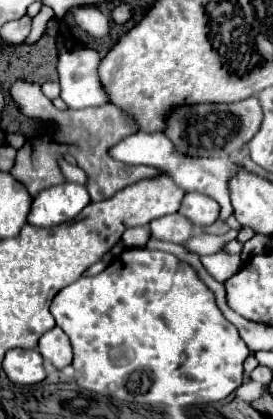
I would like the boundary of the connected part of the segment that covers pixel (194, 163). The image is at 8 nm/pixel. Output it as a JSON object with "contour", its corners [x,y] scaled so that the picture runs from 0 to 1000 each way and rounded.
{"contour":[[[509,313],[509,317],[465,322],[458,332],[421,341],[414,351],[399,351],[392,365],[421,384],[443,384],[443,389],[465,389],[465,394],[568,399],[568,403],[597,408],[597,418],[619,418],[678,456],[722,456],[722,461],[751,461],[751,465],[780,470],[810,489],[802,523],[832,523],[846,513],[832,432],[846,427],[846,418],[861,413],[861,399],[875,399],[875,394],[861,394],[846,384],[817,384],[817,379],[714,379],[714,375],[692,375],[692,370],[656,370],[641,360],[641,346],[612,332],[604,317],[516,317]]]}

